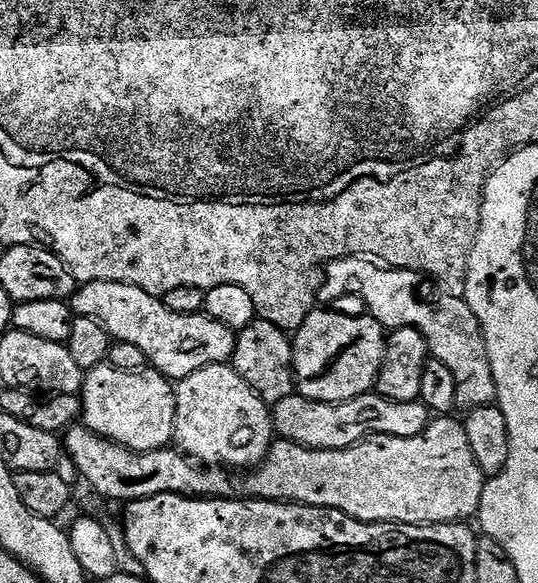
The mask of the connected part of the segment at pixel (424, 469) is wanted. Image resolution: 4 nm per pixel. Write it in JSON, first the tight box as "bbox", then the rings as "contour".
{"bbox":[62,417,486,523],"contour":[[[436,417],[418,437],[369,435],[361,443],[346,449],[310,449],[289,439],[277,438],[268,456],[247,473],[235,473],[223,465],[201,465],[179,449],[131,451],[114,441],[104,439],[83,425],[73,425],[63,432],[62,447],[66,459],[104,499],[117,499],[127,505],[134,499],[154,497],[158,493],[215,497],[218,499],[269,499],[275,503],[301,503],[307,507],[329,507],[345,511],[363,523],[459,523],[479,512],[486,476],[478,469],[463,422],[455,417]]]}

